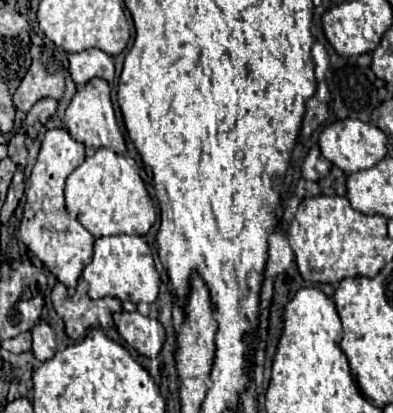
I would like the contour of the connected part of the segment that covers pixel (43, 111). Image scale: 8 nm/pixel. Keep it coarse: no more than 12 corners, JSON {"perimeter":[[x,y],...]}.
{"perimeter":[[40,99],[26,115],[28,135],[56,113],[56,99]]}

